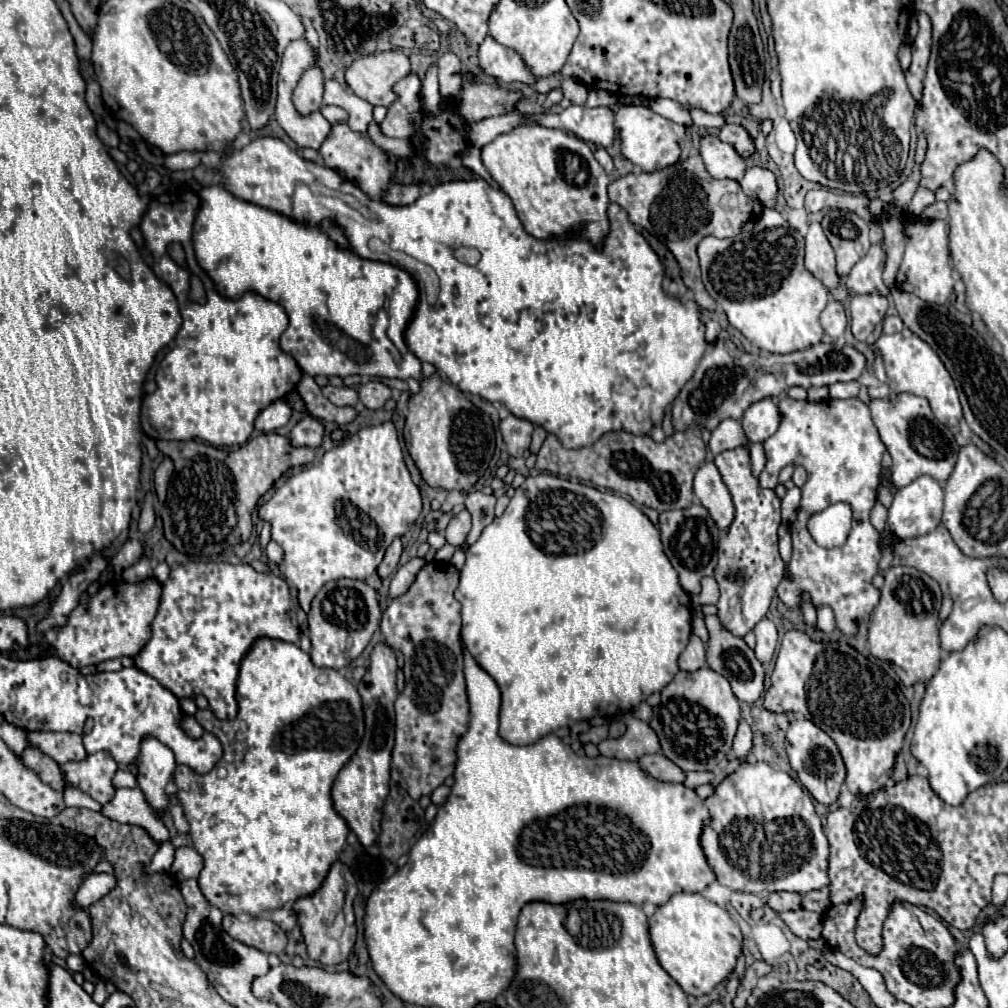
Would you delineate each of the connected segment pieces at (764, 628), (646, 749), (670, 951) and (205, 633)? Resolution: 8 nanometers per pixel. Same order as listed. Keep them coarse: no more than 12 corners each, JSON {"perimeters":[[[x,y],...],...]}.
{"perimeters":[[[761,620],[753,630],[757,636],[755,654],[761,664],[773,658],[777,628]],[[627,714],[627,732],[599,742],[601,756],[639,760],[661,752],[649,722]],[[701,894],[657,906],[659,964],[689,996],[735,970],[743,934]],[[187,562],[135,666],[235,720],[259,638],[299,644],[277,574]]]}

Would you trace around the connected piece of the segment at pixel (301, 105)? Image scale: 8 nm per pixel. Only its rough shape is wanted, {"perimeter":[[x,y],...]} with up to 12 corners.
{"perimeter":[[311,68],[293,92],[301,116],[323,106],[323,74]]}

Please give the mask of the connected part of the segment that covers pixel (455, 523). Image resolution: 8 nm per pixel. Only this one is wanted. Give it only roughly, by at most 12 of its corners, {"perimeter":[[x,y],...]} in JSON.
{"perimeter":[[467,510],[455,514],[445,530],[449,544],[461,546],[471,530]]}

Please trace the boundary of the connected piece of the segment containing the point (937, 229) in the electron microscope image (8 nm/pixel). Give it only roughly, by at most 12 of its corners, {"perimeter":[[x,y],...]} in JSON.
{"perimeter":[[907,218],[897,286],[945,304],[953,294],[947,222]]}

